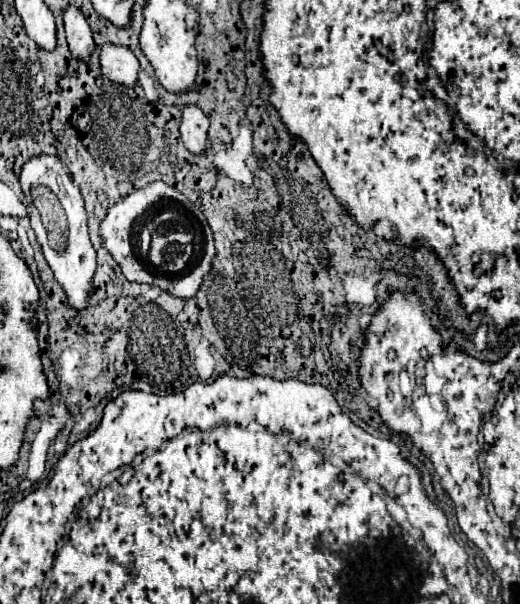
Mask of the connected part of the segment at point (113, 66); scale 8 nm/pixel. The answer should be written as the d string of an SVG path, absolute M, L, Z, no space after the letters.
M104 43L100 49L100 65L102 73L116 83L132 87L138 79L138 59L128 47Z

